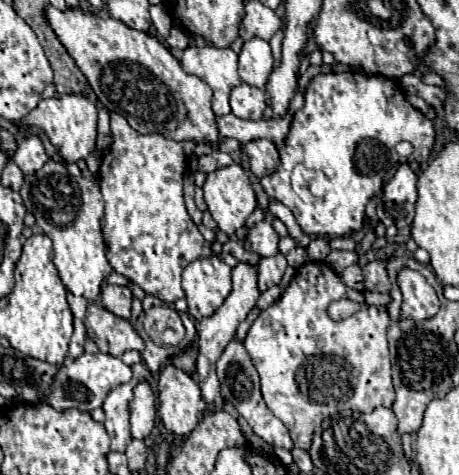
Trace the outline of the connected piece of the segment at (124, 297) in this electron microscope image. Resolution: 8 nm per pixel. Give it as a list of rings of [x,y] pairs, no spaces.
[[[106,284],[102,288],[102,294],[100,294],[100,304],[120,316],[120,318],[130,318],[130,308],[128,308],[128,302],[132,302],[132,292],[130,292],[130,298],[128,298],[128,288],[126,286],[112,286],[112,284]]]

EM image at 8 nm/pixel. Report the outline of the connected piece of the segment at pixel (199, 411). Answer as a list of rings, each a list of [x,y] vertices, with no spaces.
[[[172,364],[162,368],[160,378],[158,378],[158,416],[162,424],[166,426],[166,430],[170,430],[176,436],[190,434],[194,426],[204,418],[204,414],[206,414],[206,406],[200,398],[198,384],[186,372],[178,370]]]

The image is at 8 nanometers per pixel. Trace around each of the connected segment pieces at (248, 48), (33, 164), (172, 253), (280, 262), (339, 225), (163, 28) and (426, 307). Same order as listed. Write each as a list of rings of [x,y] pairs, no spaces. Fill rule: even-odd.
[[[262,38],[246,40],[238,54],[238,74],[244,82],[264,90],[272,72],[270,44]]]
[[[26,136],[26,138],[18,144],[16,154],[12,156],[12,160],[20,166],[20,170],[22,170],[24,174],[32,174],[32,172],[40,170],[40,168],[46,164],[48,156],[46,156],[46,152],[44,152],[44,146],[42,146],[40,138],[36,138],[36,136]]]
[[[116,112],[110,114],[110,128],[114,142],[98,170],[106,202],[102,218],[106,258],[114,272],[138,284],[146,294],[162,302],[176,302],[184,296],[180,286],[182,270],[192,260],[212,254],[210,242],[206,244],[202,238],[182,200],[182,174],[186,170],[186,156],[192,152],[192,142],[172,142],[160,138],[160,134],[136,134],[126,118]]]
[[[280,252],[270,258],[260,258],[260,262],[258,262],[258,288],[260,288],[260,292],[266,292],[270,286],[280,284],[286,266],[288,266],[286,258]]]
[[[358,70],[314,76],[304,98],[304,106],[294,114],[288,136],[278,148],[280,166],[268,176],[262,176],[260,184],[270,200],[276,200],[292,210],[304,234],[326,238],[348,236],[362,228],[366,204],[380,192],[386,172],[400,162],[396,144],[408,140],[414,146],[412,160],[424,164],[428,162],[434,146],[434,126],[422,112],[410,106],[404,90],[390,78],[364,76]]]
[[[150,5],[149,13],[157,32],[166,39],[171,29],[171,26],[167,25],[167,20],[172,20],[171,16],[163,6],[158,5]]]
[[[410,268],[398,272],[398,286],[402,290],[402,318],[408,320],[428,320],[440,310],[440,300],[436,290],[428,280]]]

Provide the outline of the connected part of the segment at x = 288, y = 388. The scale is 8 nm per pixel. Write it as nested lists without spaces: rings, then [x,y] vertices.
[[[308,262],[296,272],[282,296],[258,314],[244,340],[258,370],[266,406],[284,422],[294,446],[302,450],[308,450],[314,430],[326,416],[344,408],[372,412],[378,406],[390,408],[394,402],[386,340],[392,318],[388,312],[368,306],[336,322],[328,316],[328,304],[340,298],[364,304],[364,296],[344,286],[330,266]]]

